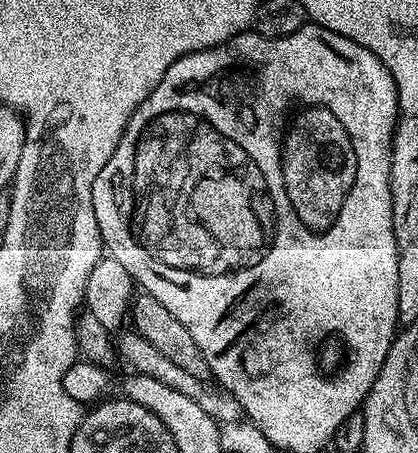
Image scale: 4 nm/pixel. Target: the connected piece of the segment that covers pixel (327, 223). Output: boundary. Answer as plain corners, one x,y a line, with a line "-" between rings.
304,107
282,141
280,166
286,195
305,230
323,231
331,227
346,203
346,195
356,182
356,142
327,107

